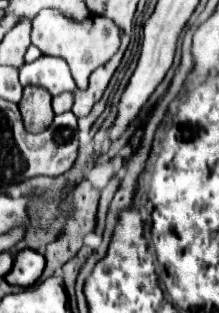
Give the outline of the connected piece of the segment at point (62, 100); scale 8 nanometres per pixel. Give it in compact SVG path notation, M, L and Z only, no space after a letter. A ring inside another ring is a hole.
M60 94L52 100L52 106L54 106L54 112L56 114L62 114L62 112L68 112L72 108L72 94Z

